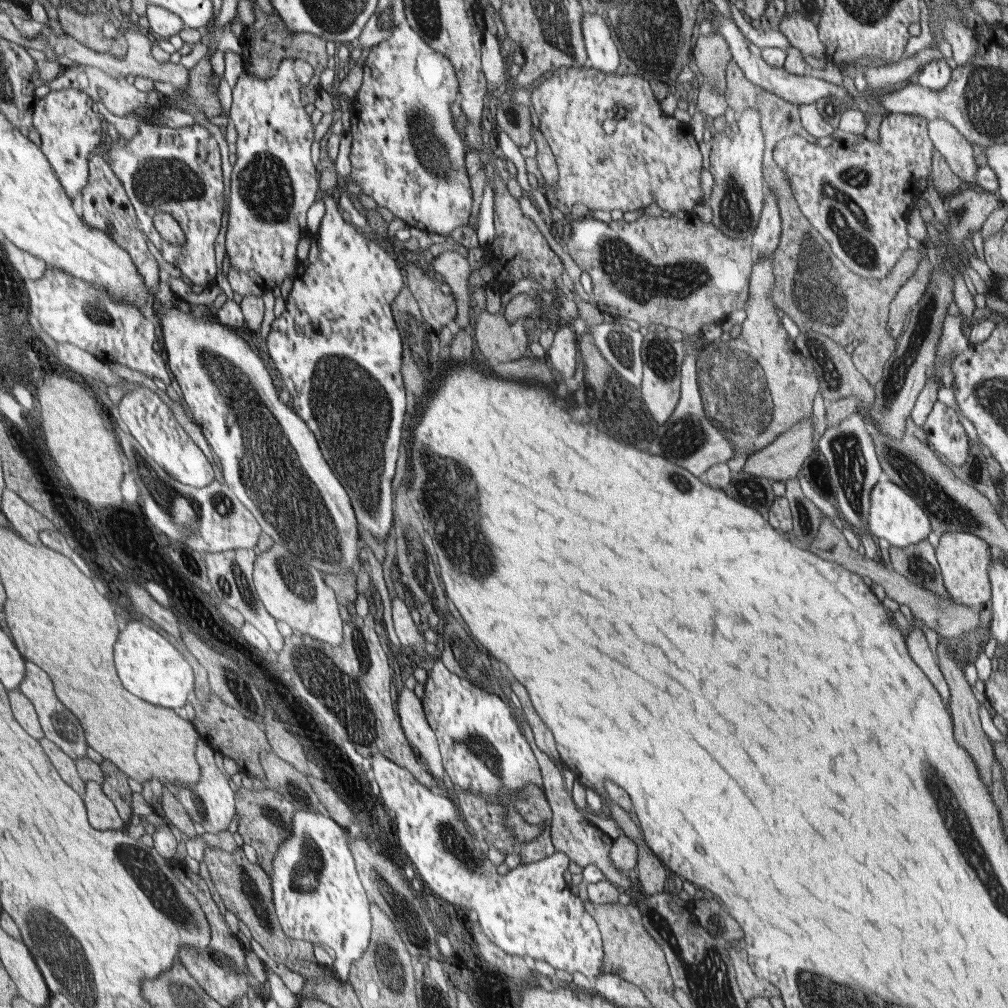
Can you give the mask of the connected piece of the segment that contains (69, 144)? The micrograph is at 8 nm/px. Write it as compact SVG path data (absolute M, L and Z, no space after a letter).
M74 88L51 91L35 101L32 126L41 136L42 152L48 157L70 200L74 200L88 184L88 158L102 142L102 120L92 110L90 95Z

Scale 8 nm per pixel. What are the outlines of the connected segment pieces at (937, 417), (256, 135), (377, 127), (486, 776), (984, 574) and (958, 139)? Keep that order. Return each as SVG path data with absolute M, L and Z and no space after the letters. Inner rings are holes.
M937 400L923 429L930 446L939 456L944 455L956 466L962 466L967 461L970 439L950 406Z
M285 59L275 76L260 79L244 71L232 90L230 117L238 139L236 163L233 165L230 183L229 223L226 233L226 252L230 266L248 273L263 289L277 292L282 282L294 272L296 246L301 242L306 228L306 212L316 200L318 172L310 160L310 146L314 142L314 126L310 114L300 101L300 90L313 78L313 69L304 60Z
M406 21L393 30L393 35L388 40L372 48L362 68L364 68L364 80L352 103L353 118L350 120L349 133L352 135L352 147L349 157L352 172L349 179L354 179L361 188L362 194L373 198L378 205L388 208L394 216L402 218L408 226L414 226L418 230L426 230L428 234L433 233L448 237L450 232L456 230L458 226L468 225L468 218L472 216L472 202L474 202L472 200L472 186L470 186L471 176L468 176L468 172L466 172L466 160L464 160L464 156L466 156L464 138L454 128L452 120L456 118L452 118L452 112L450 112L450 104L458 102L458 90L461 90L461 85L458 84L458 78L456 78L456 69L450 60L433 49Z
M435 658L428 666L428 671L428 680L425 682L425 693L421 703L427 723L433 728L437 738L443 769L450 776L454 786L461 790L477 792L484 798L495 798L503 791L516 792L516 795L523 794L524 787L530 783L537 784L545 793L539 764L528 742L520 734L510 707L504 704L498 695L480 689L475 681L462 679L450 672L439 658Z
M948 532L940 535L935 556L944 579L944 588L950 599L960 605L982 607L992 597L991 582L988 565L992 561L992 554L988 544L968 532Z
M942 119L928 122L928 136L938 152L942 153L952 172L960 177L965 187L980 189L976 182L979 169L976 160L977 148L964 139L952 124Z

